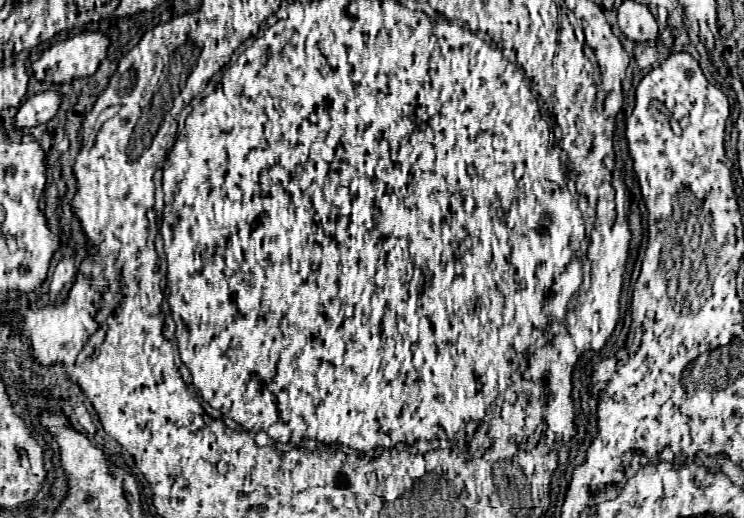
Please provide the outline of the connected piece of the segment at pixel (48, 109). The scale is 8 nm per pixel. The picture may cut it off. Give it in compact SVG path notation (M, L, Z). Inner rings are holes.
M47 90L27 98L27 102L23 102L23 106L15 116L15 126L31 128L31 126L49 122L57 114L61 102L63 102L63 94L57 90Z

